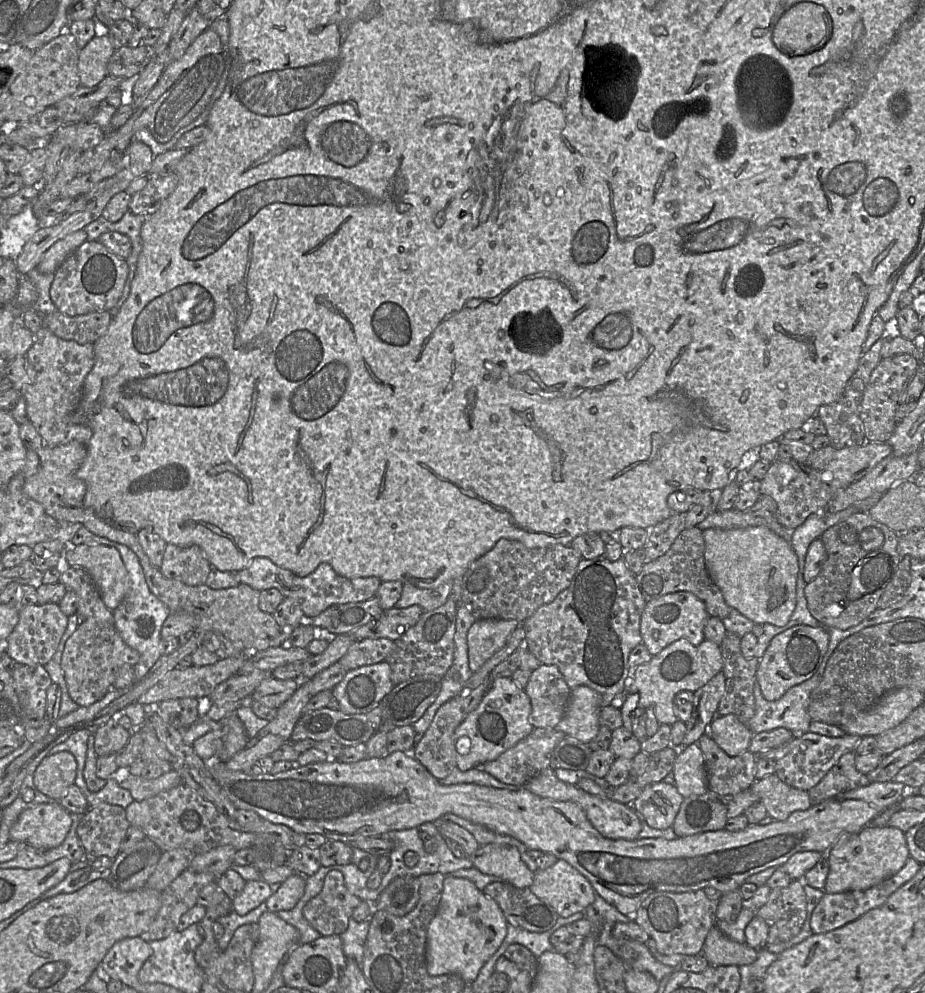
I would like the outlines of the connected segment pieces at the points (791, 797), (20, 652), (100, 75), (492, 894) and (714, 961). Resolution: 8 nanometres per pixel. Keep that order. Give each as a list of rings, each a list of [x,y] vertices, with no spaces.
[[[776,773],[756,780],[750,790],[776,821],[786,820],[793,812],[812,806],[808,791],[784,783]]]
[[[56,603],[20,607],[18,623],[2,647],[17,664],[44,666],[56,653],[67,623],[68,616],[61,611]]]
[[[98,32],[80,49],[78,71],[81,86],[95,86],[108,75],[107,65],[114,51],[109,37],[104,32]]]
[[[496,881],[488,884],[483,893],[499,905],[506,921],[516,928],[546,932],[553,928],[560,917],[553,907],[535,896],[530,888],[519,889],[507,882]]]
[[[715,925],[708,932],[700,954],[710,966],[749,965],[758,957],[757,950],[731,940]]]

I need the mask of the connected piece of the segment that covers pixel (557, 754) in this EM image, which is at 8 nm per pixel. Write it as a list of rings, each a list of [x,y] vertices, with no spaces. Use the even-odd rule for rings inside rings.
[[[566,736],[555,747],[550,768],[568,770],[586,770],[592,751],[588,744],[584,744],[570,736]]]

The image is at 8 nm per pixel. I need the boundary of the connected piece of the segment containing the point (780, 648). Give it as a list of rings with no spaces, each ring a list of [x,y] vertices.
[[[796,625],[775,636],[760,660],[756,681],[768,701],[779,700],[790,688],[812,678],[828,650],[829,633],[822,627]]]

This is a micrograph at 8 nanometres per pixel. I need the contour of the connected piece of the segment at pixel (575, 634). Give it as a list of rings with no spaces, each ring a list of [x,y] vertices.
[[[604,553],[594,559],[581,559],[569,587],[552,602],[540,606],[524,622],[520,622],[525,630],[524,647],[542,664],[556,666],[570,689],[587,686],[597,691],[601,695],[603,708],[610,705],[616,695],[622,695],[625,691],[629,655],[634,647],[642,643],[640,624],[646,603],[636,575],[629,570],[623,558],[610,561]]]

